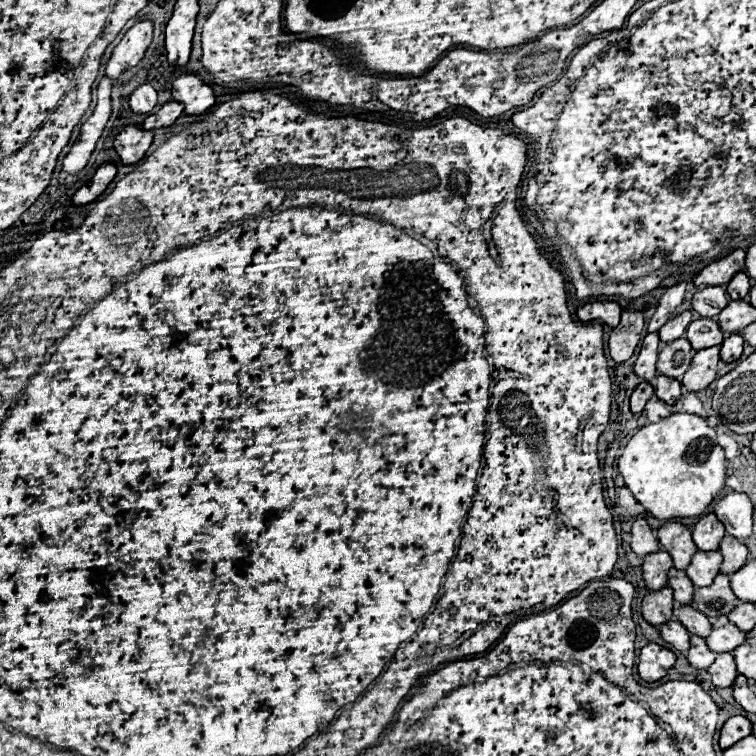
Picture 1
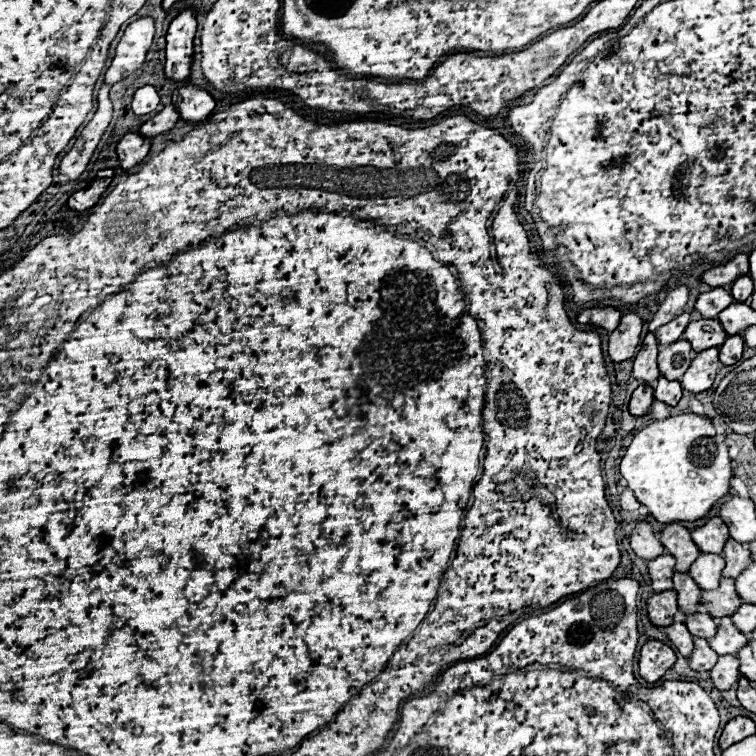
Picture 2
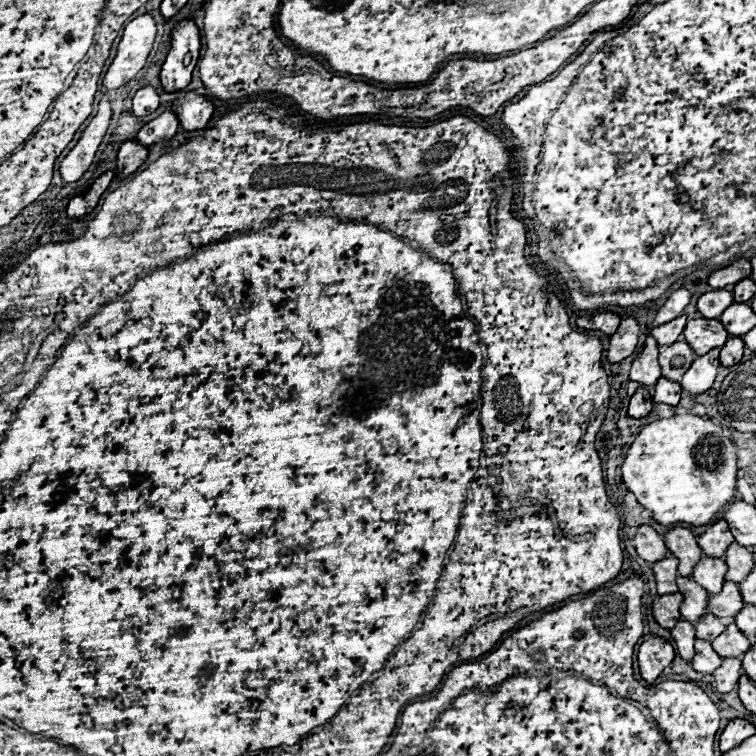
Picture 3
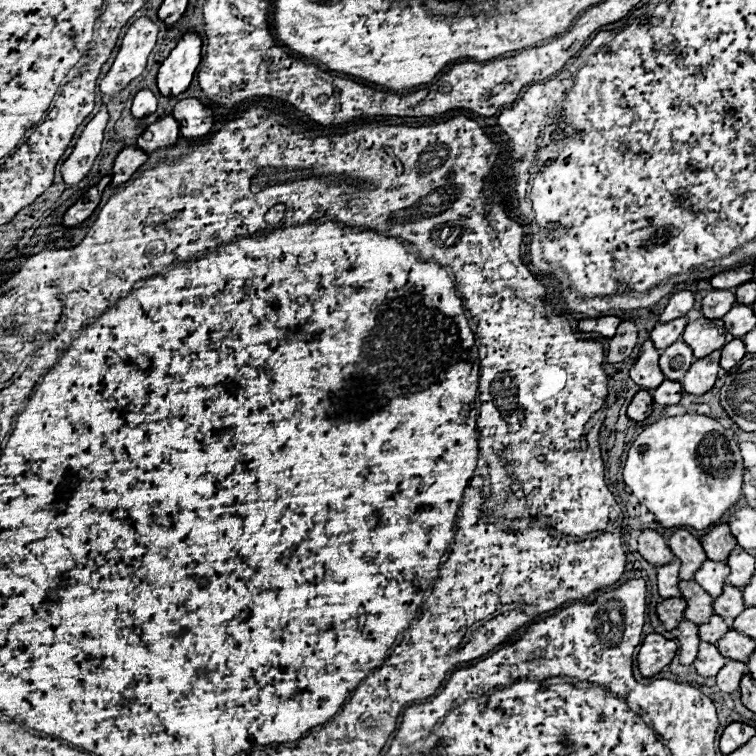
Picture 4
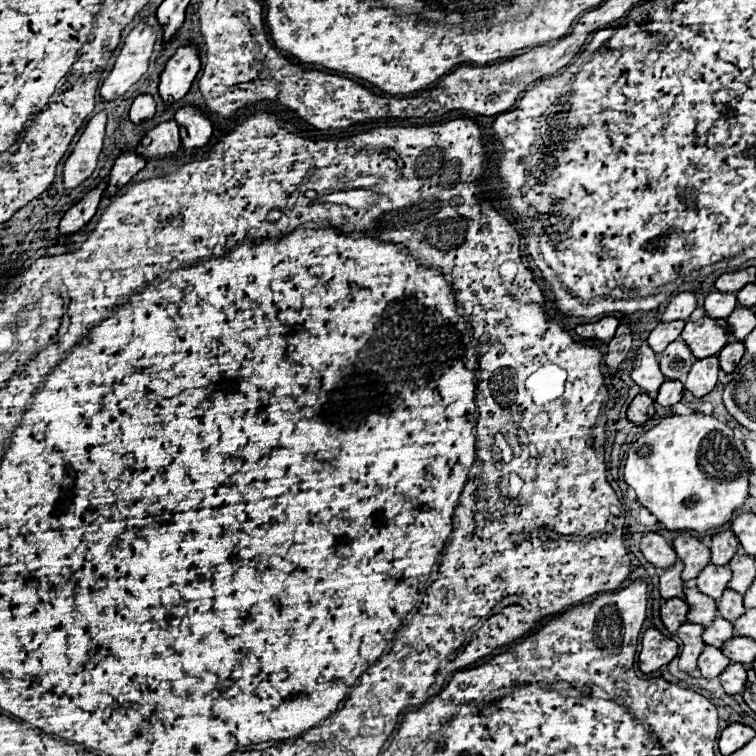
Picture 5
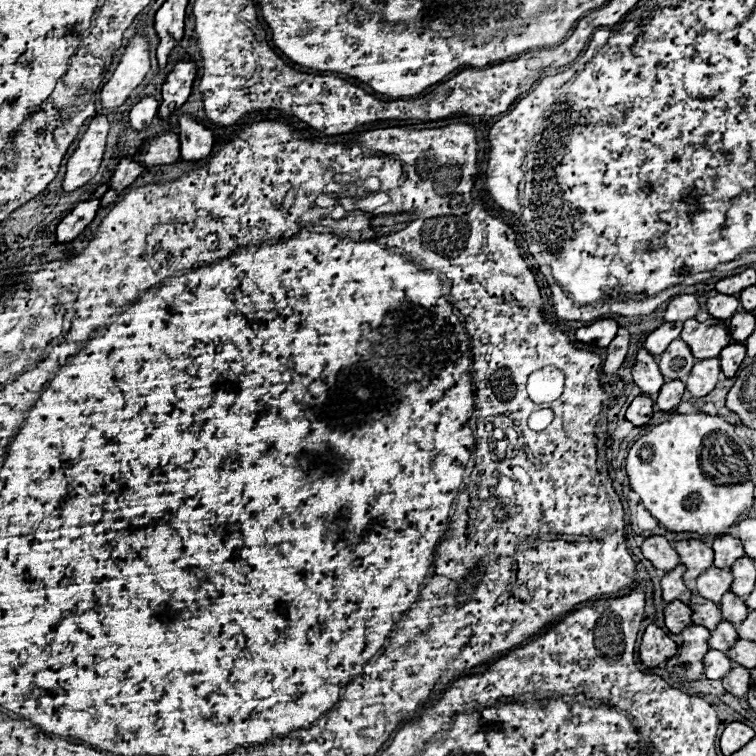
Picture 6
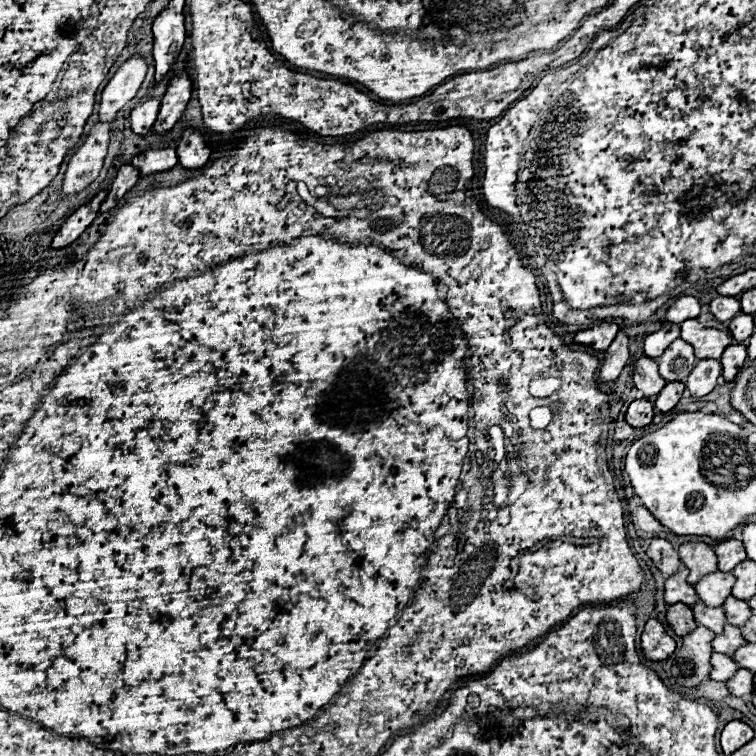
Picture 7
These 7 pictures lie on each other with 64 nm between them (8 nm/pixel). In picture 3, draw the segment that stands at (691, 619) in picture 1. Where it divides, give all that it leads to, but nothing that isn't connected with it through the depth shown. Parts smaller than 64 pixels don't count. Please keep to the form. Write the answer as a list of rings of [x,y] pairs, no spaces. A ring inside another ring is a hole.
[[[706,614],[698,622],[694,622],[694,630],[696,630],[696,638],[712,642],[712,638],[716,638],[716,634],[722,634],[724,624],[720,622],[720,618],[716,618],[712,614]]]

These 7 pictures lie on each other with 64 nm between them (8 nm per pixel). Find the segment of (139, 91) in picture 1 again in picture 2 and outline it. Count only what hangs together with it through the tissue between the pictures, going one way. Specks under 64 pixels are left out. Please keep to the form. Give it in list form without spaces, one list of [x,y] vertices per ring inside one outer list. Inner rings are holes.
[[[146,84],[146,86],[142,86],[142,88],[136,90],[136,94],[132,98],[132,110],[138,116],[140,114],[150,114],[158,106],[158,102],[160,102],[160,96],[158,96],[156,88],[150,86],[150,84]]]

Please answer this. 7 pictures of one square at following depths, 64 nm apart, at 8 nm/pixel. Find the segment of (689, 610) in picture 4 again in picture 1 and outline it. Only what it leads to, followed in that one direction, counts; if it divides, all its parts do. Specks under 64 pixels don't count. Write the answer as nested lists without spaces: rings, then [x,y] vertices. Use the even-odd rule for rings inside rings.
[[[672,568],[668,572],[668,586],[674,590],[674,600],[676,602],[684,602],[684,604],[692,602],[694,586],[692,586],[692,580],[684,574],[684,570]]]

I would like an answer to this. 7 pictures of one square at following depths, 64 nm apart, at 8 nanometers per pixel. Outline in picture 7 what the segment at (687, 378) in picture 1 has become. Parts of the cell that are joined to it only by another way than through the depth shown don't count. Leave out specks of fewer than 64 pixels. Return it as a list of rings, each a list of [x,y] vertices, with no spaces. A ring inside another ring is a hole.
[[[712,358],[698,360],[698,364],[694,366],[694,370],[690,372],[690,376],[686,378],[684,384],[686,384],[686,388],[690,390],[692,396],[700,398],[700,396],[706,396],[714,390],[720,374],[722,374],[720,360],[712,360]]]

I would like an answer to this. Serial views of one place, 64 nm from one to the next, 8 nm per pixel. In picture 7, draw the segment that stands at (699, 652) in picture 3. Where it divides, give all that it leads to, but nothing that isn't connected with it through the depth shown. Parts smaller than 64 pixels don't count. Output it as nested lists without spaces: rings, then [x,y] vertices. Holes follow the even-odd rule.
[[[712,652],[710,664],[712,664],[710,678],[716,680],[716,682],[726,682],[740,668],[740,666],[736,666],[736,662],[730,656],[724,656],[724,654],[718,654],[718,652]]]

